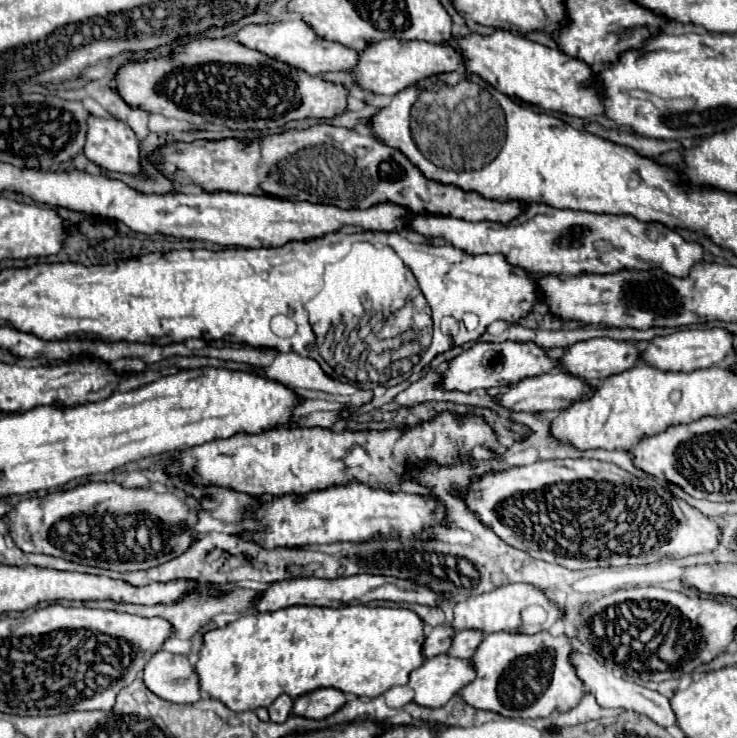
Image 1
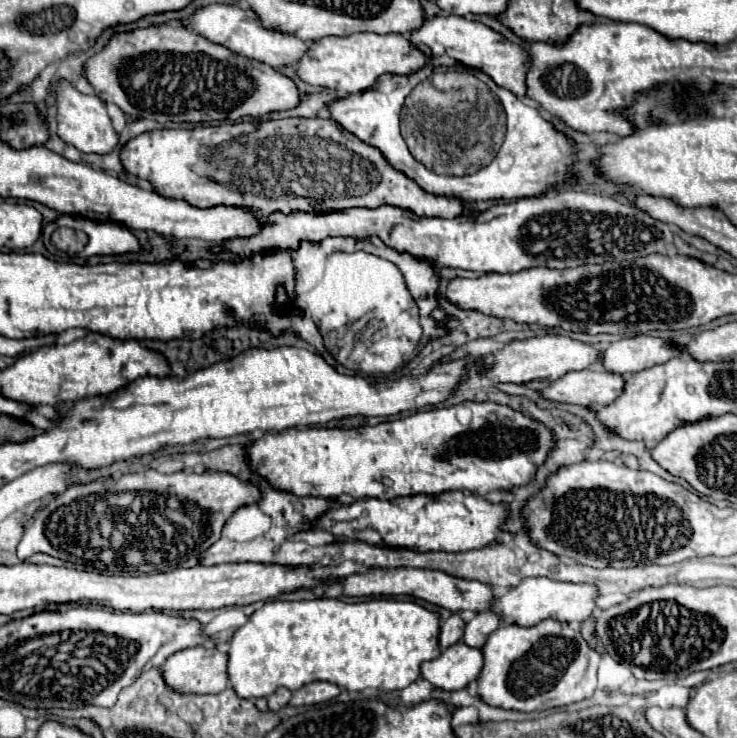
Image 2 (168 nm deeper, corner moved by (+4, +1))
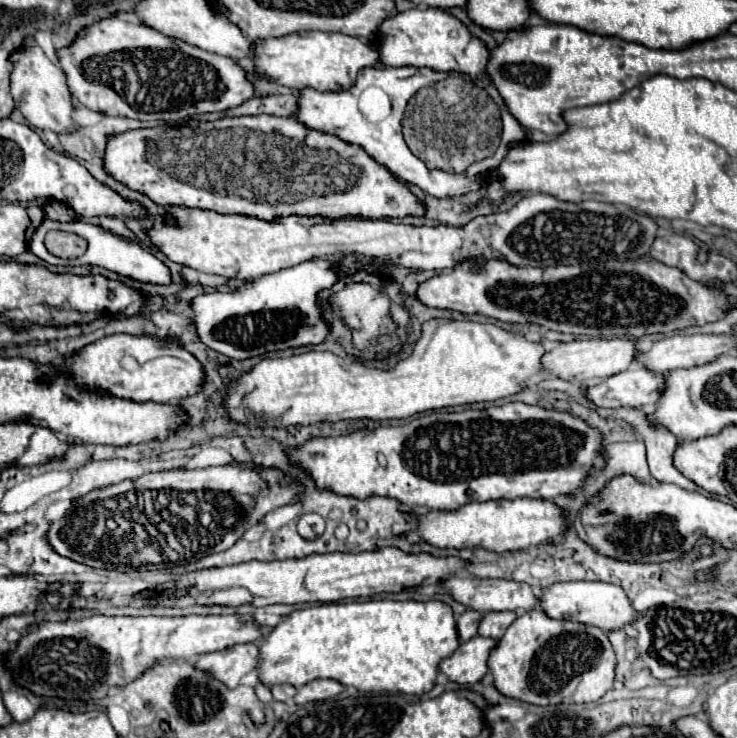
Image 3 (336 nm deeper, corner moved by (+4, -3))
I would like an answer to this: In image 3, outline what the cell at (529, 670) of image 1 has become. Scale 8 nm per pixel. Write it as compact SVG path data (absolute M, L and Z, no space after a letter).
M539 609L517 617L489 657L495 687L507 697L533 705L599 701L613 687L615 665L617 657L605 631L575 621L557 621Z

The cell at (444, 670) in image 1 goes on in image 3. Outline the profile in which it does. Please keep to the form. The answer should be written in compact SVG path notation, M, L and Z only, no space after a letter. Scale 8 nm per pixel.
M477 635L461 643L451 657L441 661L441 673L445 673L451 681L461 685L477 683L489 671L487 659L495 647L497 647L497 639Z

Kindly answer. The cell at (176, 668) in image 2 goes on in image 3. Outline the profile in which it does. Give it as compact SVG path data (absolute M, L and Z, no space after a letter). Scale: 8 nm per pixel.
M255 643L233 645L217 653L205 653L195 667L211 671L215 679L227 683L227 687L237 687L239 679L259 667L259 647Z

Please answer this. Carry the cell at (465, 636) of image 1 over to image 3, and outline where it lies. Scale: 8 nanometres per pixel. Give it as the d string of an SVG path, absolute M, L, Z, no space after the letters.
M501 611L501 613L485 613L485 617L481 619L479 625L479 635L483 637L493 637L493 639L501 639L505 629L515 621L515 613L513 611Z

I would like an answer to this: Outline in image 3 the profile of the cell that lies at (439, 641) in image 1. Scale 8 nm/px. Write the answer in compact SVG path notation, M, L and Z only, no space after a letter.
M467 609L467 611L457 619L457 629L459 629L459 639L461 639L461 641L469 641L471 637L477 635L481 617L483 617L481 611Z

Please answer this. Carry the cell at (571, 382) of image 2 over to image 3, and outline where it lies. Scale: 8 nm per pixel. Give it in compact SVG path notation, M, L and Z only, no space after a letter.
M633 362L627 371L609 377L607 383L589 385L587 397L597 407L655 405L665 391L665 375Z

